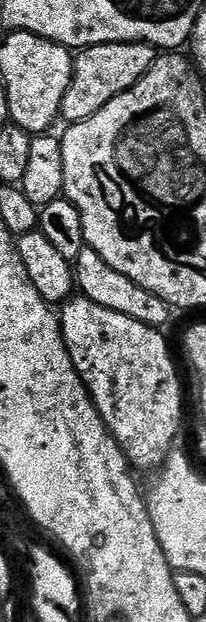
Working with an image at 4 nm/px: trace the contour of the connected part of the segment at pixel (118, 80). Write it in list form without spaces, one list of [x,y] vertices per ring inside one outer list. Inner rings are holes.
[[[106,42],[96,46],[86,46],[78,51],[73,58],[73,74],[69,80],[69,88],[65,88],[65,98],[61,100],[59,118],[64,123],[80,122],[105,108],[109,100],[121,96],[155,62],[157,57],[156,47],[147,42]]]

